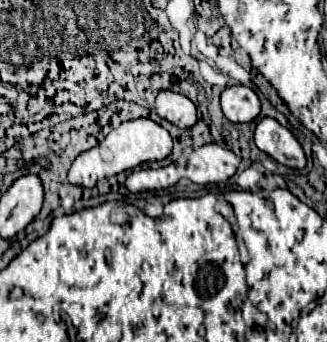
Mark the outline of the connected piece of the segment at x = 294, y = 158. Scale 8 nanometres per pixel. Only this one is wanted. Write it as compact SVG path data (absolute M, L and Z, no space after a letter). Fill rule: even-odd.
M263 118L255 128L255 144L259 150L275 158L279 164L303 170L307 164L305 152L297 138L273 118Z

